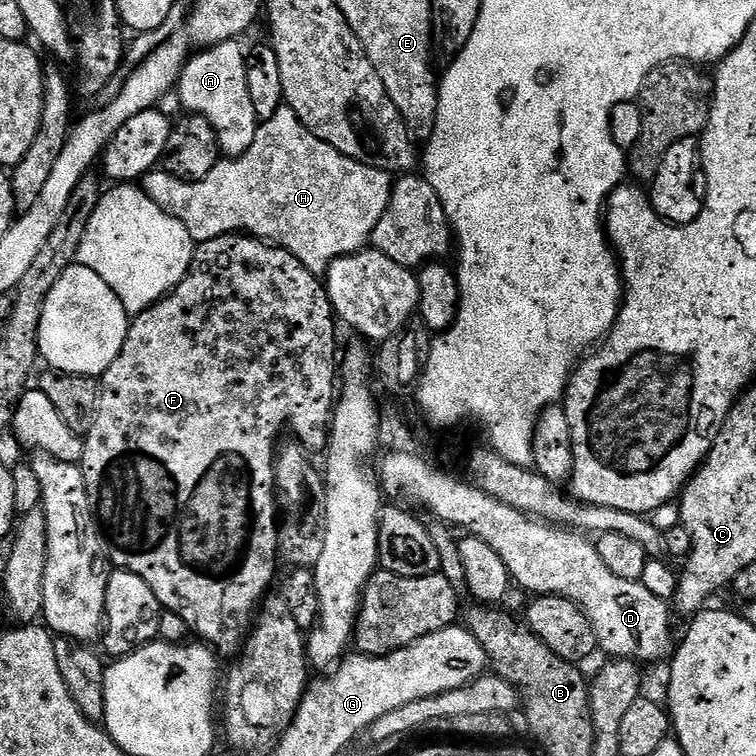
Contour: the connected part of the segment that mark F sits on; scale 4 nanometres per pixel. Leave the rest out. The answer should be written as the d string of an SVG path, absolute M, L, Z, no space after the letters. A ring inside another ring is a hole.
M251 234L219 236L213 240L197 243L192 254L192 265L188 273L182 278L182 282L178 282L178 286L172 289L167 296L161 298L157 304L131 317L128 325L128 333L126 334L126 342L122 342L122 350L118 354L118 358L114 358L114 362L110 362L110 366L104 371L104 375L99 377L100 401L98 402L98 410L96 411L96 417L90 426L90 430L84 436L84 457L80 460L79 465L84 470L86 490L90 499L92 499L92 507L96 513L96 519L102 525L103 535L108 541L108 556L116 568L125 568L134 574L138 574L138 578L142 578L142 582L146 582L146 586L150 586L150 590L154 590L161 609L182 617L186 621L189 633L196 635L197 632L200 635L197 637L203 643L207 644L209 648L219 653L221 657L232 655L232 657L235 657L243 649L244 642L248 639L249 631L254 623L254 617L264 597L269 595L271 588L268 587L271 586L272 579L276 576L276 560L278 561L278 553L280 551L280 529L278 527L278 505L276 503L276 453L278 451L278 441L281 439L279 436L283 434L284 427L288 424L289 430L296 435L293 437L309 450L315 450L315 448L323 449L330 439L330 421L334 411L334 401L338 396L336 324L338 325L338 320L332 311L332 303L328 297L325 281L317 273L310 271L297 256L290 254L285 248L279 247L267 240L259 239Z

